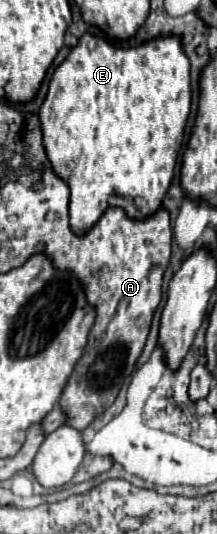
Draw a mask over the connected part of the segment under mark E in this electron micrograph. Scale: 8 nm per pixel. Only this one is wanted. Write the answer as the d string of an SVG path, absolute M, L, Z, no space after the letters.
M84 34L78 40L78 46L74 46L72 52L68 54L68 58L54 70L54 74L50 78L46 100L38 112L48 160L52 162L54 172L70 188L70 228L76 236L86 234L108 208L124 208L128 218L144 220L144 218L152 216L162 206L162 200L164 200L168 186L172 182L172 176L174 176L174 166L176 166L180 146L182 146L188 114L190 114L190 62L188 62L188 58L180 46L178 36L160 36L160 38L154 38L154 40L140 44L136 48L120 48L120 46L114 46L112 42L98 38L98 36L92 36L92 34Z

